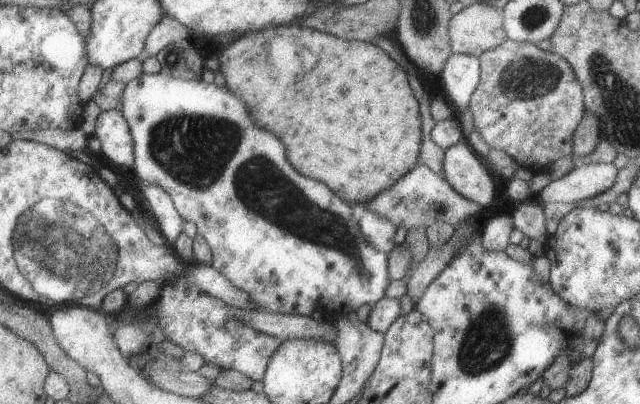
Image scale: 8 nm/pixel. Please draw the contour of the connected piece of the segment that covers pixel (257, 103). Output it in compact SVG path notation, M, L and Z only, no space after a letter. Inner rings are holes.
M297 24L240 33L223 47L218 67L230 92L243 99L249 115L285 147L289 163L303 177L325 183L348 204L364 202L392 186L419 162L419 111L407 74L372 42L344 40Z

